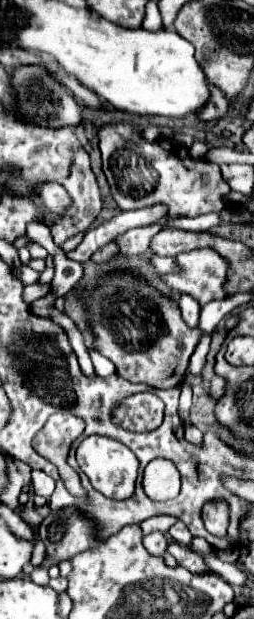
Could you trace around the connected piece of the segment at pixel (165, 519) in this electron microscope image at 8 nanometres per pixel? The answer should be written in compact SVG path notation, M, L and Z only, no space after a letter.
M159 515L159 517L147 519L145 523L141 523L141 531L143 531L143 535L155 533L155 531L159 531L159 533L165 535L173 523L177 523L177 519L173 519L173 517L169 517L169 515Z

